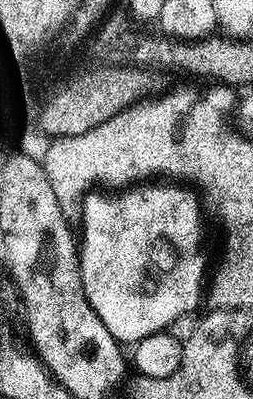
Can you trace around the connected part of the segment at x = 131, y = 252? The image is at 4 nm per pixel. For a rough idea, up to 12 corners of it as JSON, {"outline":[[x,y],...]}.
{"outline":[[181,183],[85,201],[81,282],[118,343],[203,299]]}

